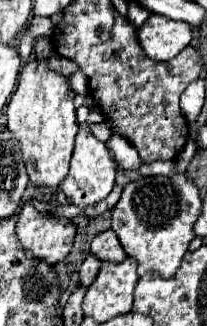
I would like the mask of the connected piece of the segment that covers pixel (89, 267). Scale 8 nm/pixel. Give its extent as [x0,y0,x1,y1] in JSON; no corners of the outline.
[79,254,101,286]

